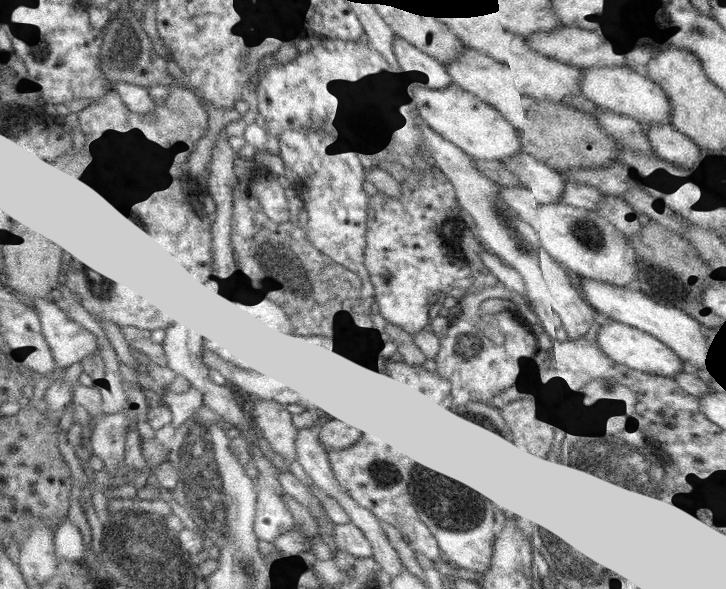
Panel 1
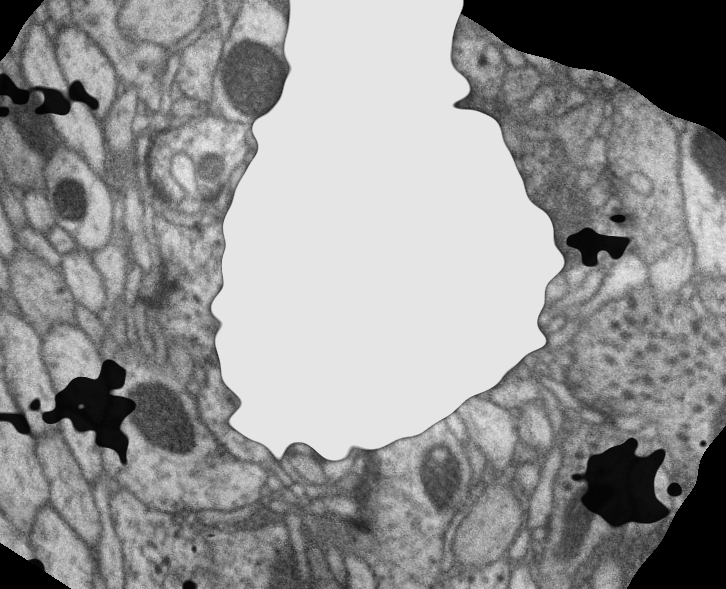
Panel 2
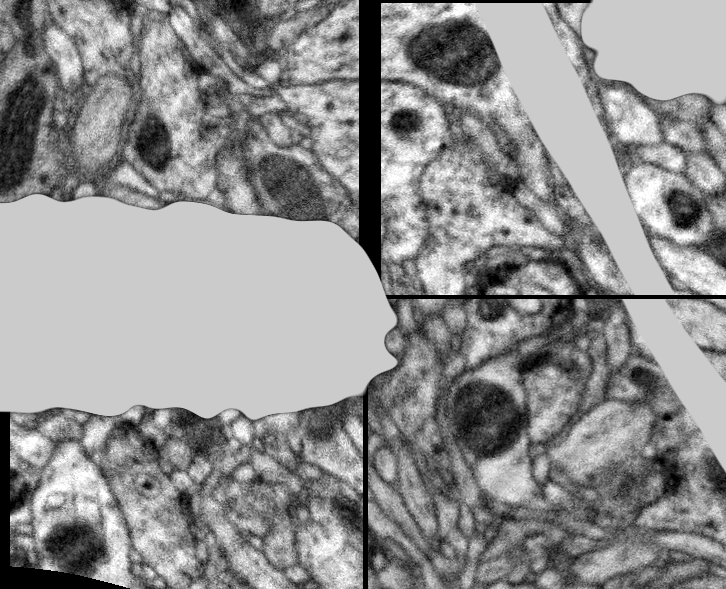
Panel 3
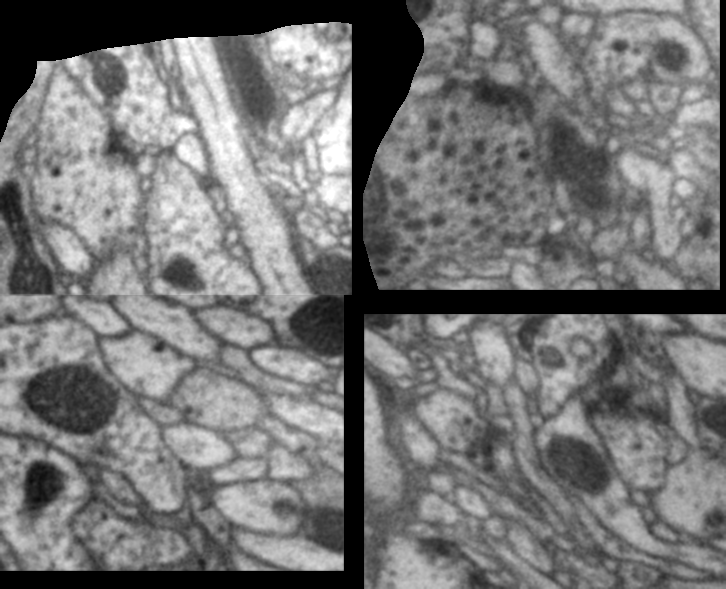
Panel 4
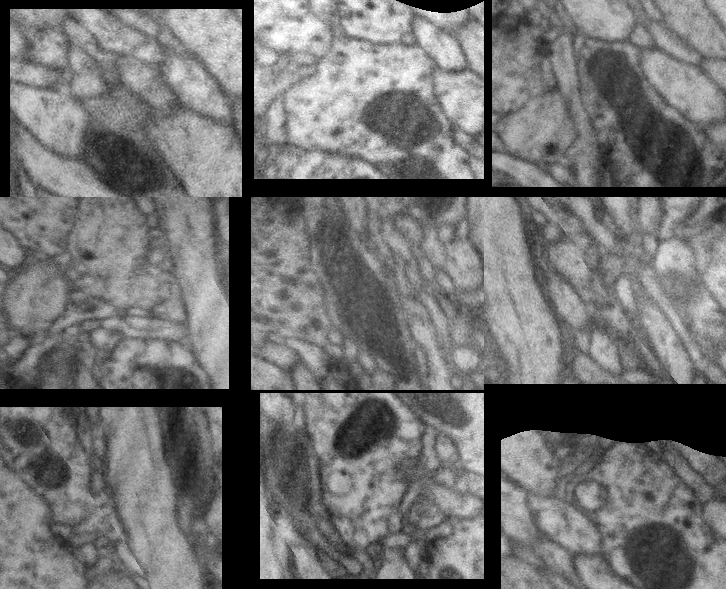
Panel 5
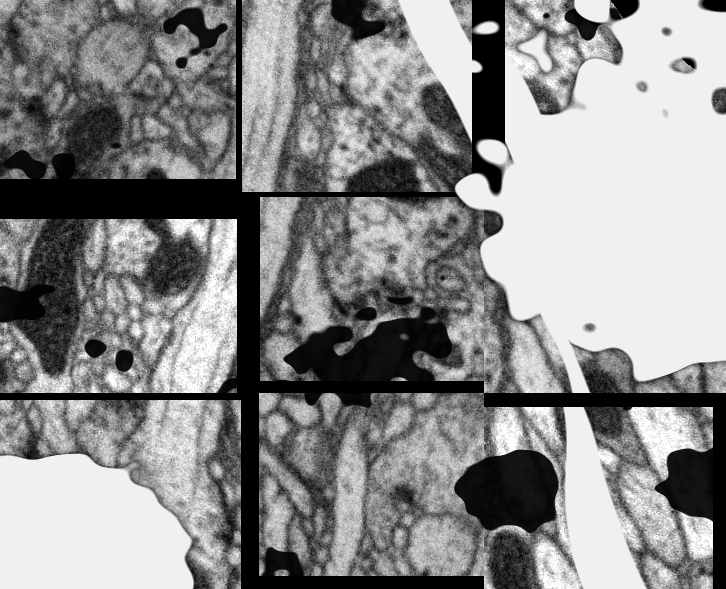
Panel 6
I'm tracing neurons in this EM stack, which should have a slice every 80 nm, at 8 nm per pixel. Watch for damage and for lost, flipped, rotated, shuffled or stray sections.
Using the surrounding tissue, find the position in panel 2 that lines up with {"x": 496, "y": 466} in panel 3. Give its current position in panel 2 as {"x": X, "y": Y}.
{"x": 262, "y": 39}

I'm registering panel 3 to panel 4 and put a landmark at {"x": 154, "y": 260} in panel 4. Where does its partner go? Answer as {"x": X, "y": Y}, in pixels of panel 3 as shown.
{"x": 135, "y": 116}

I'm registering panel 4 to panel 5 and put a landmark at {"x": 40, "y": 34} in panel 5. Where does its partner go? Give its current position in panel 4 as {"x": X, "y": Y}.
{"x": 230, "y": 431}

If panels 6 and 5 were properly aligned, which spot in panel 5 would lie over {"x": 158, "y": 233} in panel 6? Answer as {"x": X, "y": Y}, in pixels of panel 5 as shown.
{"x": 150, "y": 377}

